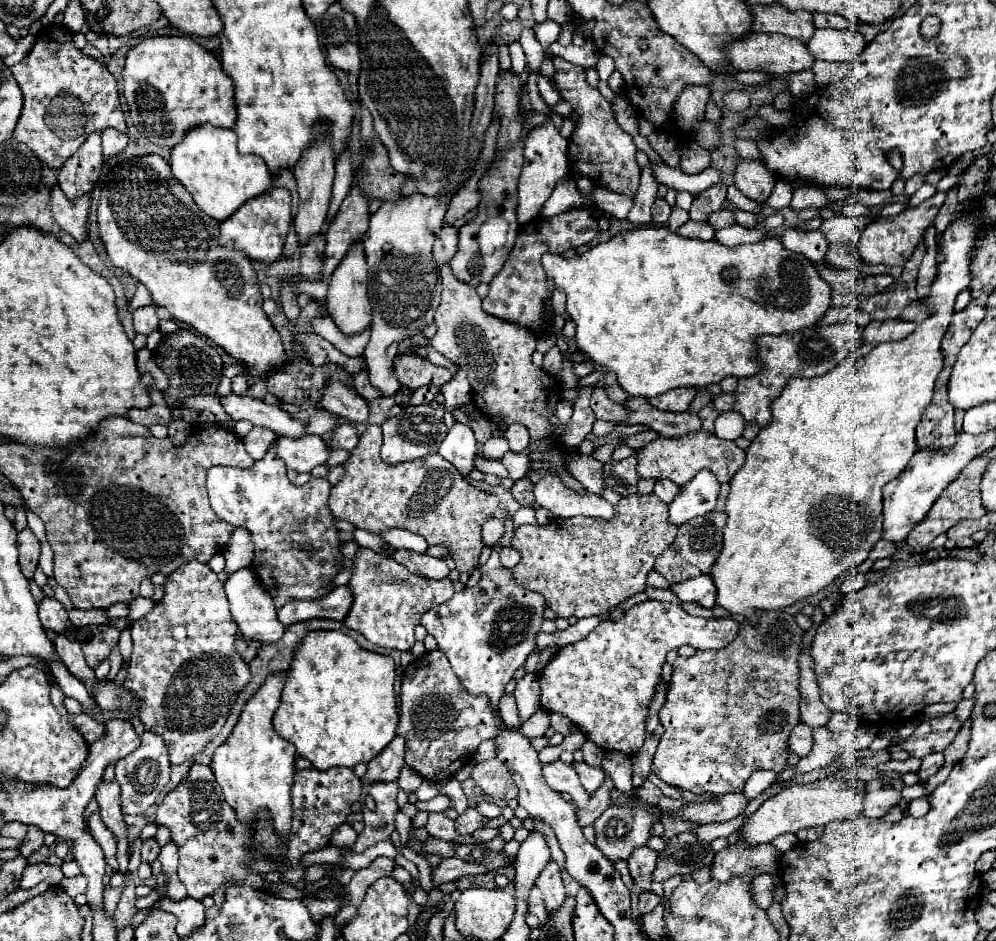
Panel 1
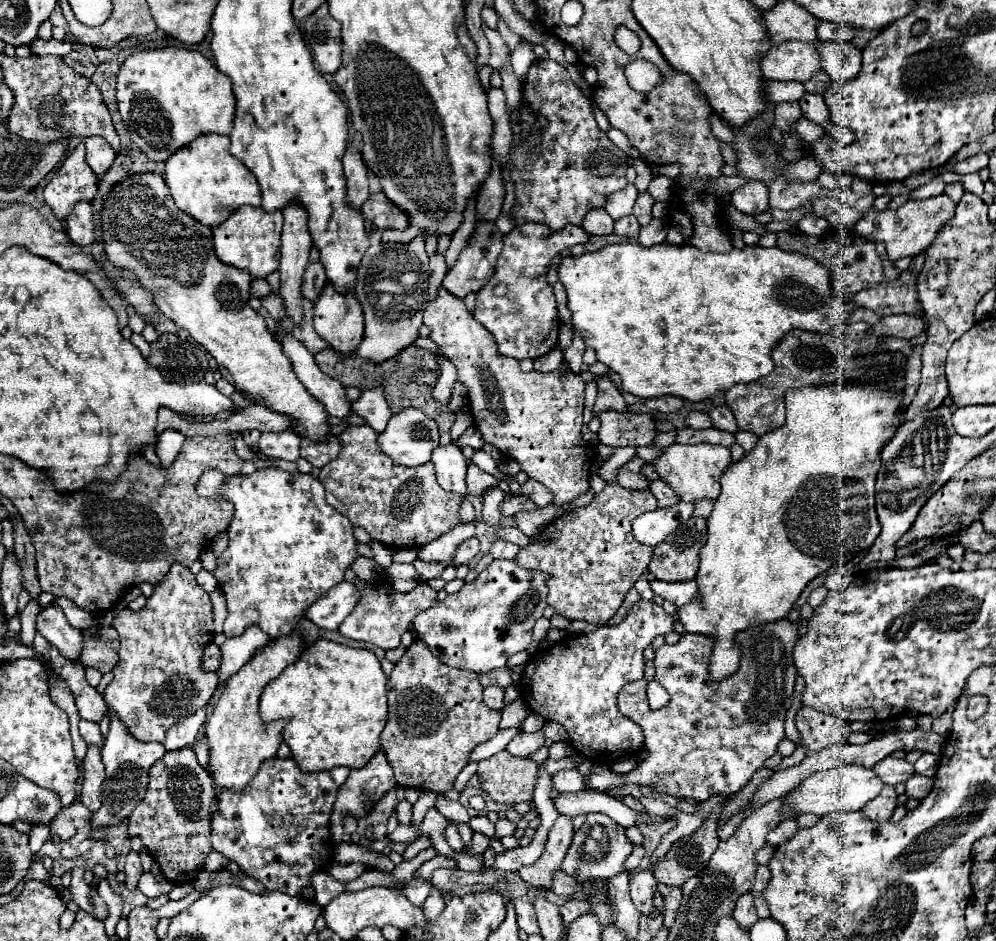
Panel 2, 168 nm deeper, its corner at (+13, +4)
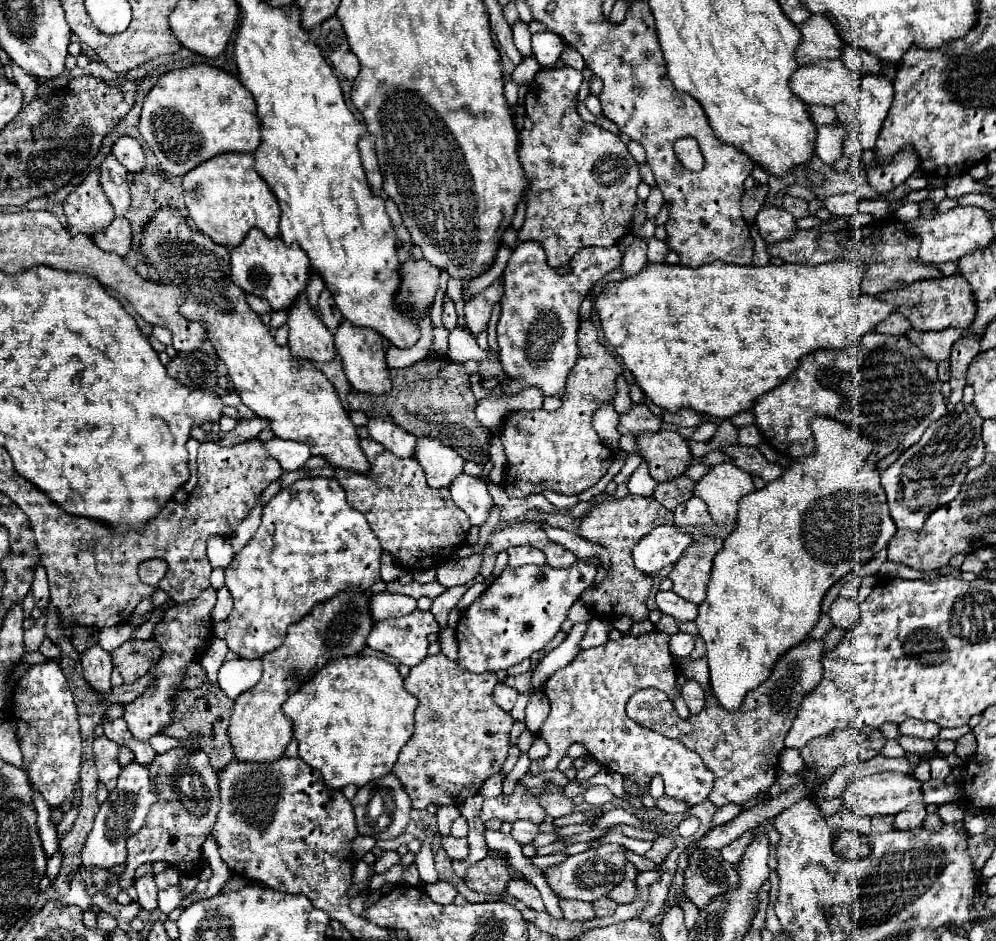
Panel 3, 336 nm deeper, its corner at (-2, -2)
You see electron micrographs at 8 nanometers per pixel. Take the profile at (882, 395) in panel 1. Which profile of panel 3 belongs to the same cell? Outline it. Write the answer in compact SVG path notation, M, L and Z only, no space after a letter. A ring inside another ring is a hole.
M815 417L811 421L811 429L815 435L815 455L813 457L801 457L795 459L791 463L791 467L773 483L767 483L763 489L749 493L747 497L741 499L739 503L739 517L737 517L737 529L725 539L723 549L717 553L715 561L713 561L713 571L711 571L711 581L709 581L709 589L707 589L707 599L699 605L699 615L695 619L699 633L705 641L705 657L709 661L709 679L711 679L711 691L717 699L717 703L727 709L727 711L739 711L743 705L743 699L749 691L753 691L753 687L759 687L761 683L767 681L767 677L771 675L771 667L775 665L775 661L789 651L791 647L795 647L797 643L805 641L809 637L809 631L815 627L815 623L821 617L821 601L825 597L825 593L829 591L831 585L835 585L843 575L847 575L849 571L857 569L859 565L867 563L877 551L885 549L889 539L895 535L897 527L889 515L889 507L887 507L887 499L885 499L885 491L879 483L879 473L875 469L875 465L867 463L867 457L873 449L869 439L859 439L851 427L847 427L845 423L835 423L831 419L825 417Z

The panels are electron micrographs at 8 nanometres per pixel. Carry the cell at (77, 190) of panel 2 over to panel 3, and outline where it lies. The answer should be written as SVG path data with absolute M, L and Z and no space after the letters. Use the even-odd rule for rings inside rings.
M99 169L89 173L83 183L75 187L75 191L65 199L63 209L67 217L67 231L71 235L95 235L109 227L115 213L99 183Z

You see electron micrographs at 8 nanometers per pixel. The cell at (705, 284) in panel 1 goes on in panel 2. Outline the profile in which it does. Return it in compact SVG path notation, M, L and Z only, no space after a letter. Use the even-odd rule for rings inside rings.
M634 241L606 245L604 249L582 253L578 257L566 255L558 265L558 279L566 287L568 293L568 309L572 311L572 329L580 333L586 347L596 351L598 361L602 361L610 371L618 373L622 379L622 391L632 393L636 397L662 397L662 395L676 395L690 401L702 401L712 397L718 389L730 389L736 383L750 383L774 369L770 359L770 351L782 339L784 333L790 329L806 329L814 333L828 333L830 329L842 325L854 303L848 303L840 297L832 295L832 281L828 269L816 263L814 259L800 255L800 253L786 253L780 247L760 247L760 245L744 245L742 249L732 249L730 253L710 253L696 249L694 245L672 245L672 243L658 243L644 247Z

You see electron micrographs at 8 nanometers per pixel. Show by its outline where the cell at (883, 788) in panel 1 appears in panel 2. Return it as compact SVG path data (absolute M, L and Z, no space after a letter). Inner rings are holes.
M884 785L884 789L880 791L880 795L872 801L868 801L868 805L864 805L862 813L872 819L872 821L888 821L892 811L896 809L896 791L890 785Z

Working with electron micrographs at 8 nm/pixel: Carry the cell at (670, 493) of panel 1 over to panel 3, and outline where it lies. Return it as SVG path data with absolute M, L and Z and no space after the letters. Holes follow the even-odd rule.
M693 497L675 509L675 525L677 527L687 527L687 525L711 527L711 525L715 525L715 521L711 519L707 505L703 501L699 501L697 497Z

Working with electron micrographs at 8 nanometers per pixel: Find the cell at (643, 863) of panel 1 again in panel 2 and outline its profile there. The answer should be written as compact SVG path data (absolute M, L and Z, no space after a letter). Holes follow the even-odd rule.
M634 869L634 871L628 871L628 875L630 875L630 897L636 909L648 915L654 907L652 897L654 897L658 881L654 879L650 869Z

